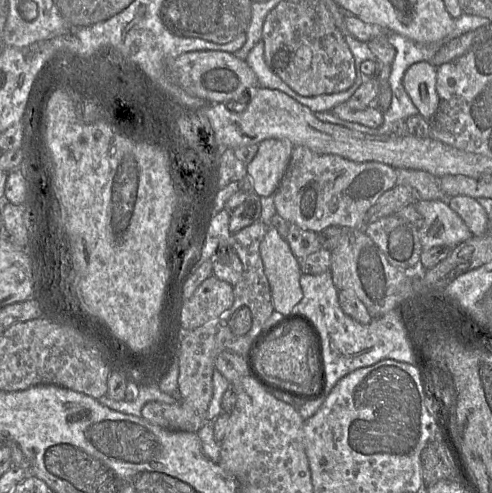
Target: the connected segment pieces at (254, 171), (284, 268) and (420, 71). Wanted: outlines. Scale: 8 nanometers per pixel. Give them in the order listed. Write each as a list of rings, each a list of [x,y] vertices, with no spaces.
[[[270,138],[258,144],[258,151],[247,165],[253,180],[253,191],[260,197],[277,190],[289,165],[294,145],[287,139]]]
[[[271,225],[260,244],[260,255],[275,311],[285,318],[297,313],[293,309],[303,298],[302,272],[287,240]]]
[[[429,61],[412,64],[404,73],[402,84],[419,111],[419,114],[430,121],[434,116],[439,98],[436,91],[437,69]]]

